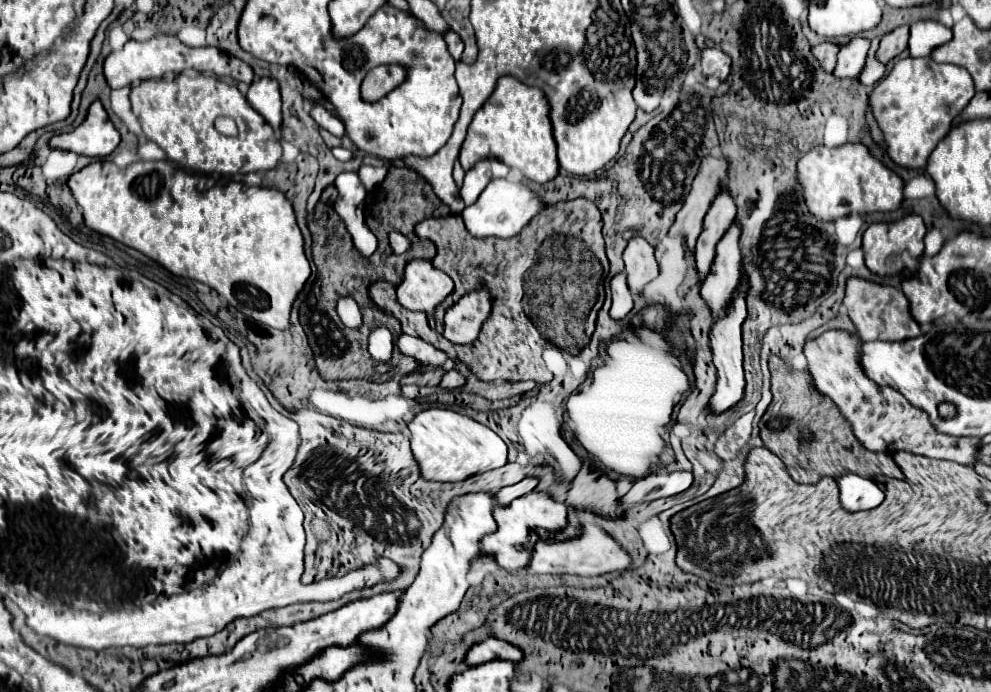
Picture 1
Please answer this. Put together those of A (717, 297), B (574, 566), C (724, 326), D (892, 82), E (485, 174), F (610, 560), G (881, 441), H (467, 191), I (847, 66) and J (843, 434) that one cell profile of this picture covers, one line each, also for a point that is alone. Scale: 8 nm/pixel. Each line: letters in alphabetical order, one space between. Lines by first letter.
A
B F
C
D
E H
G
I
J

